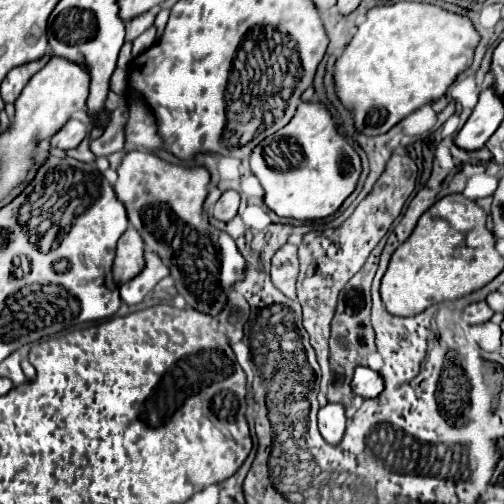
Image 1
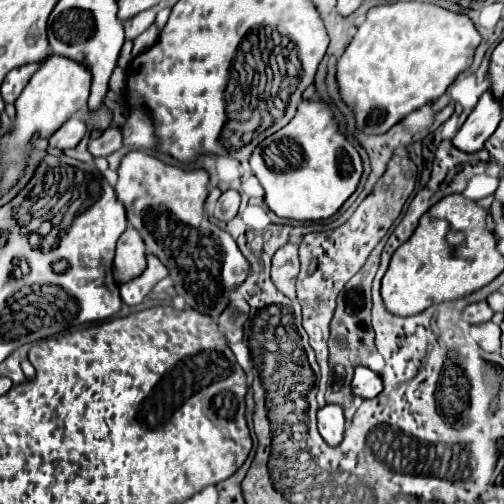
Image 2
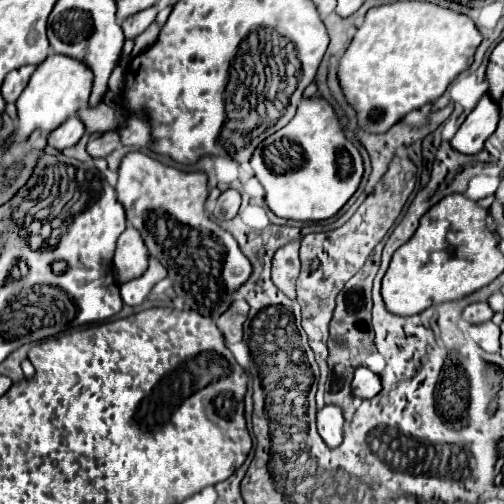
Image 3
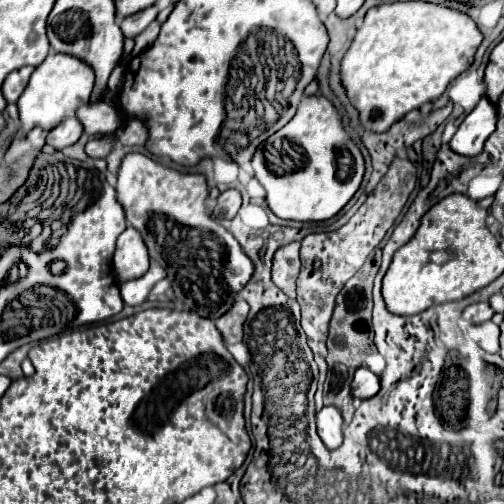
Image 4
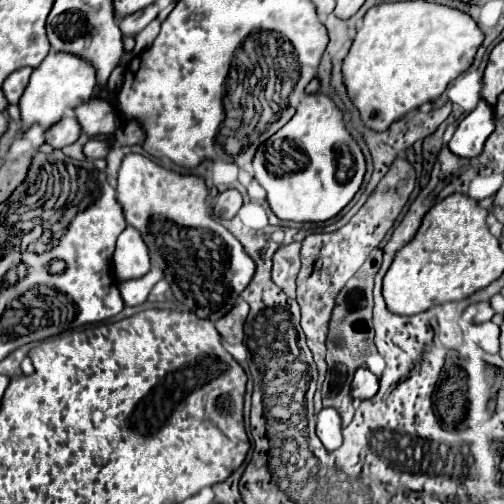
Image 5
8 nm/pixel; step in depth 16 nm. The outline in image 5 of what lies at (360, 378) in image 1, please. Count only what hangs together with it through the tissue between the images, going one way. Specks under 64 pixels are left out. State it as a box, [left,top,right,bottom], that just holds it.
[352,368,380,400]

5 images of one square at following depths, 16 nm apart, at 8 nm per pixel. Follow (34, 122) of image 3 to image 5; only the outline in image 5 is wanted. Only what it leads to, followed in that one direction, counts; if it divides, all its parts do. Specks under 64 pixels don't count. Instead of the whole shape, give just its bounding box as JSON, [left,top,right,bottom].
[18,52,96,134]

